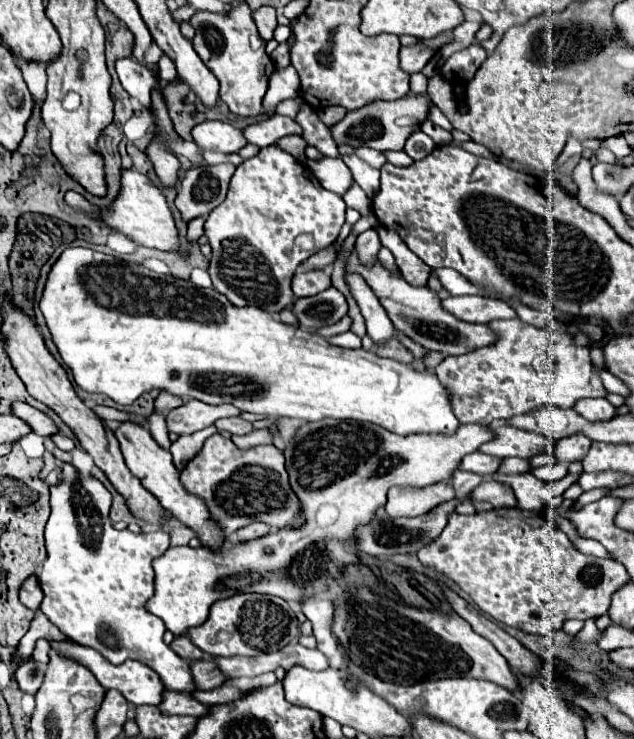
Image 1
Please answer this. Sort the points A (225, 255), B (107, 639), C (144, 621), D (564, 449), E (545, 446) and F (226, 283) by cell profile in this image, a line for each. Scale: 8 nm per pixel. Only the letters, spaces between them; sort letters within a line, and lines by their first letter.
A F
B C
D
E

